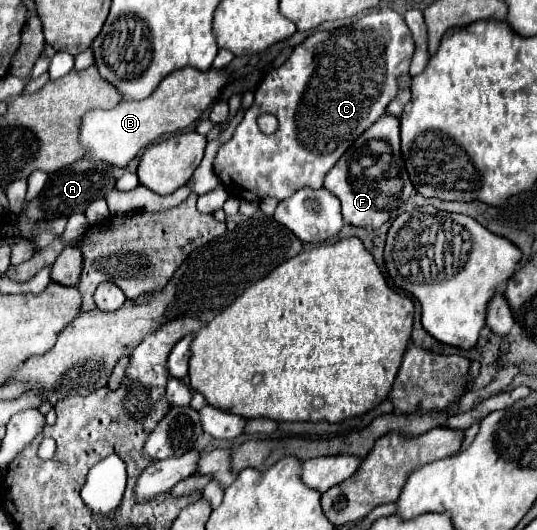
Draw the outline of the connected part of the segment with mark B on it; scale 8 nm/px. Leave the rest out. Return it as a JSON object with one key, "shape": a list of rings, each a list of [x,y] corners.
{"shape":[[[182,68],[166,76],[160,86],[144,100],[120,102],[110,110],[86,112],[78,132],[78,140],[86,150],[84,158],[116,168],[126,168],[142,148],[152,144],[162,134],[184,130],[194,120],[200,119],[200,114],[213,103],[224,82],[226,74],[220,70],[210,68],[208,72],[200,72],[196,68]]]}

